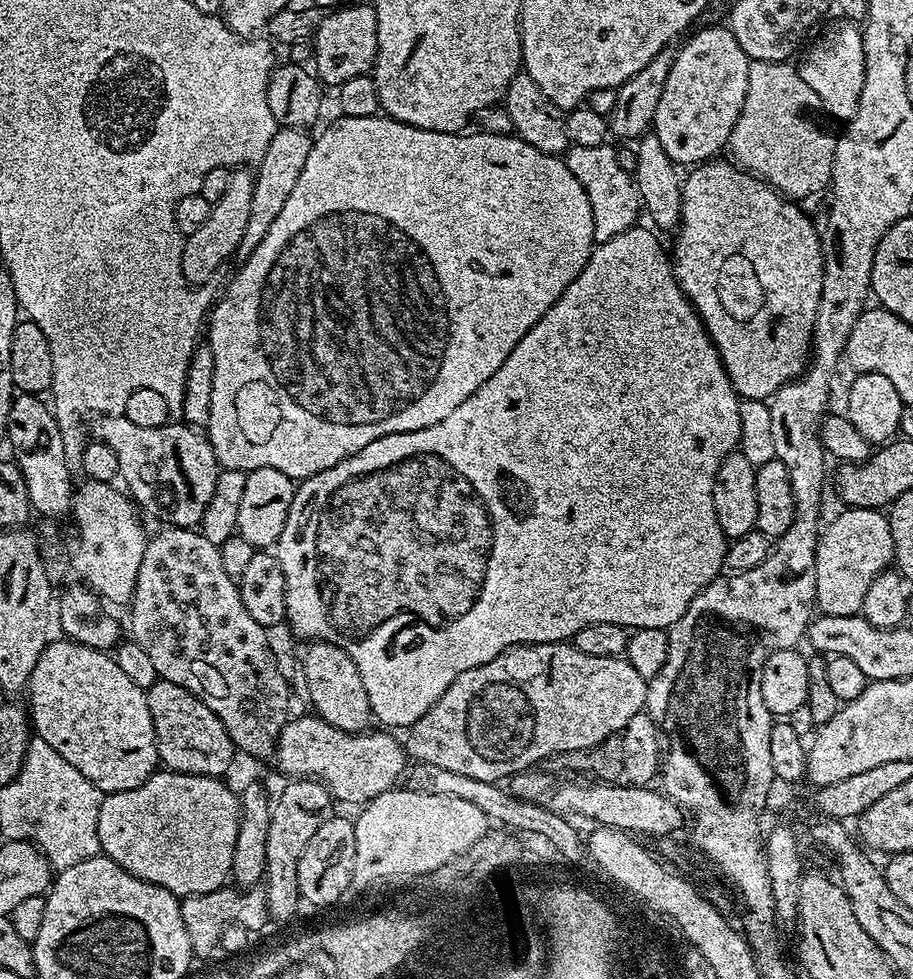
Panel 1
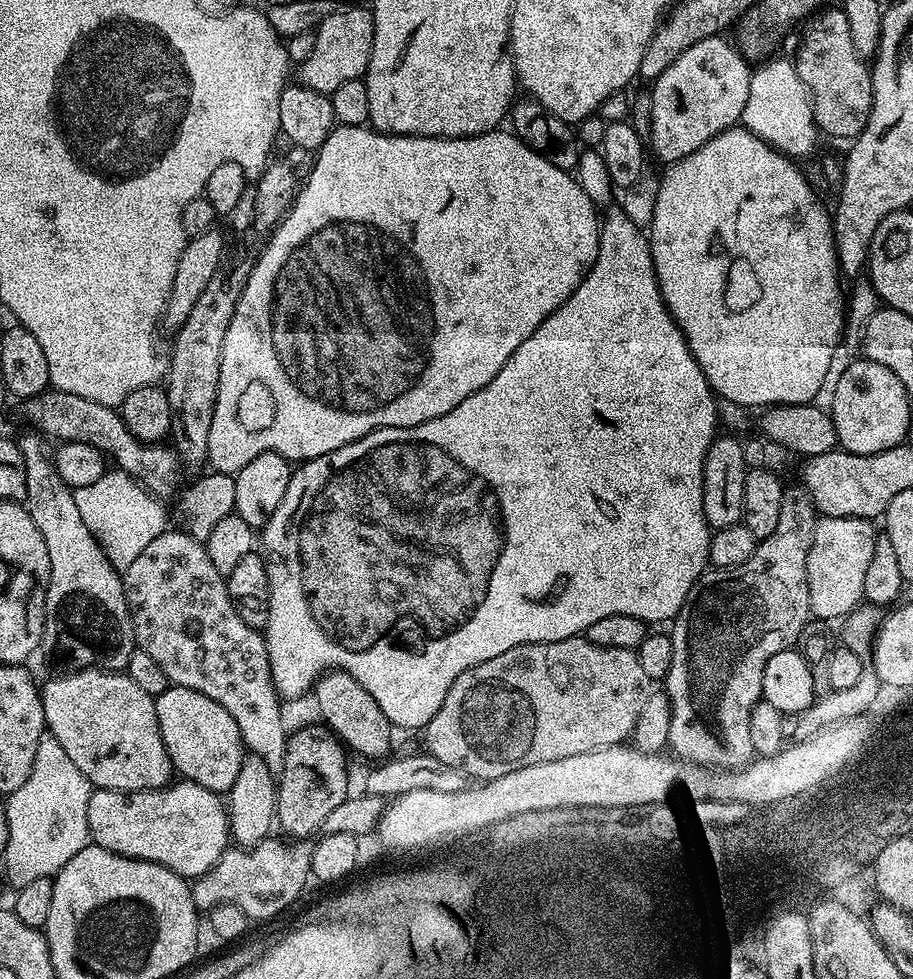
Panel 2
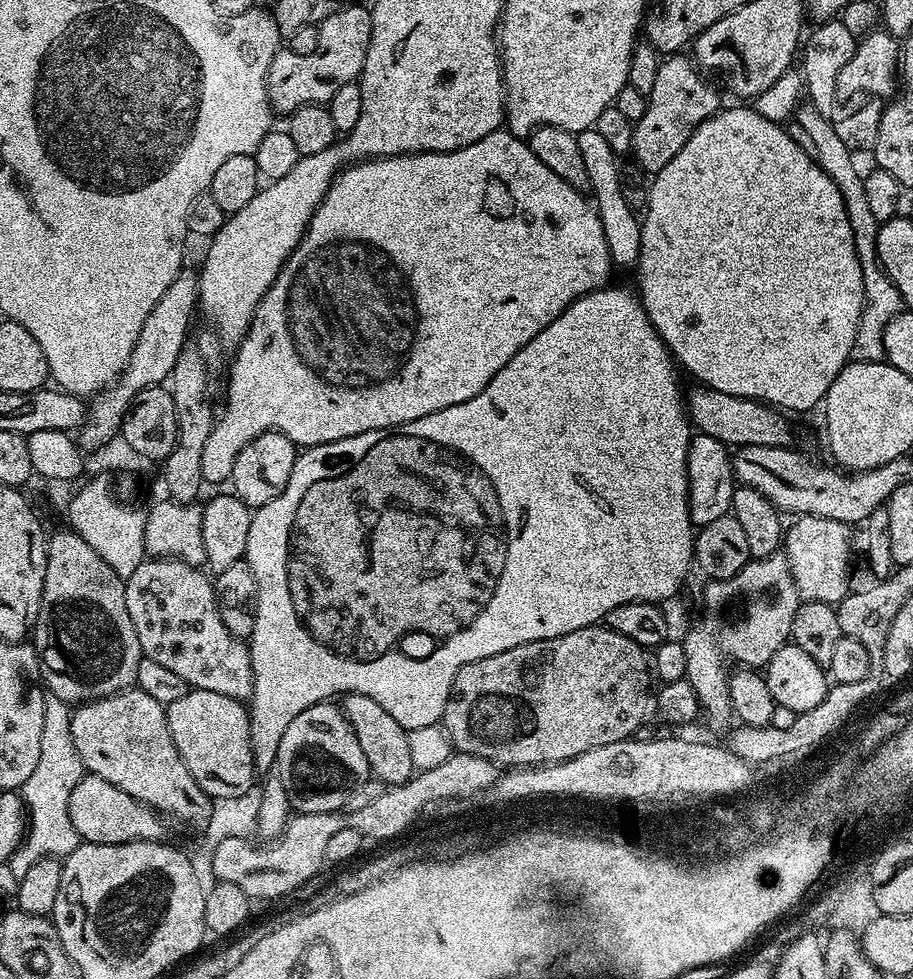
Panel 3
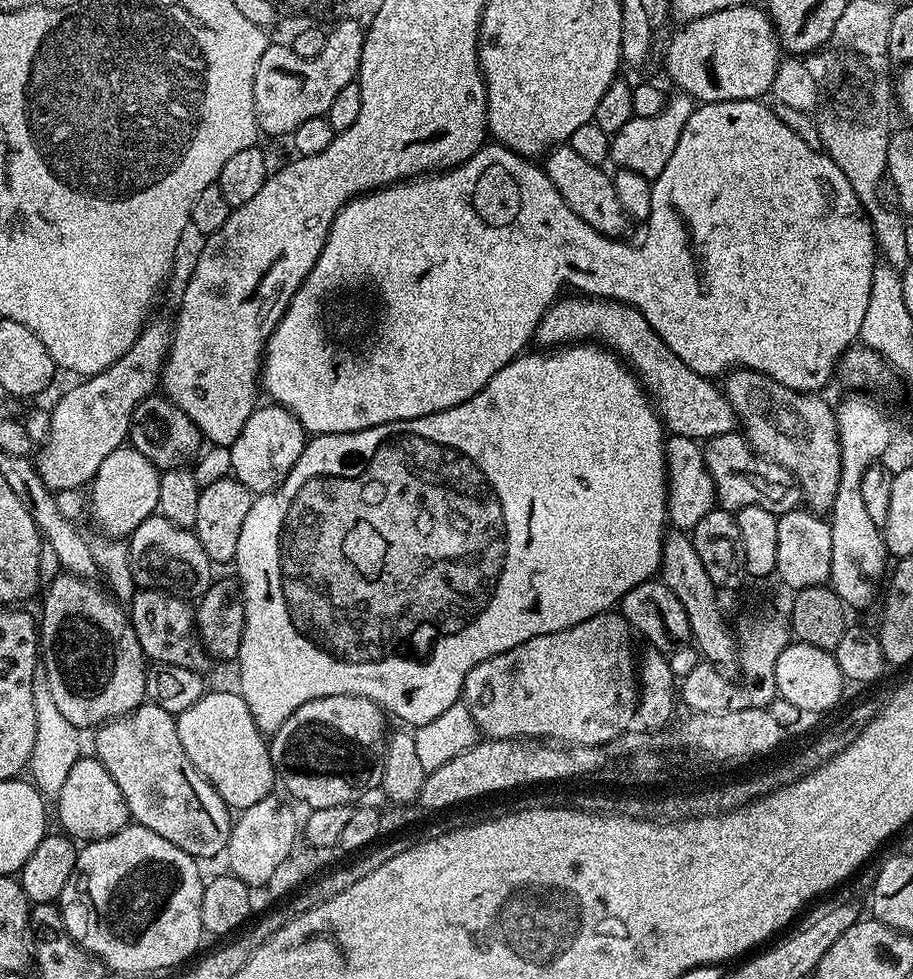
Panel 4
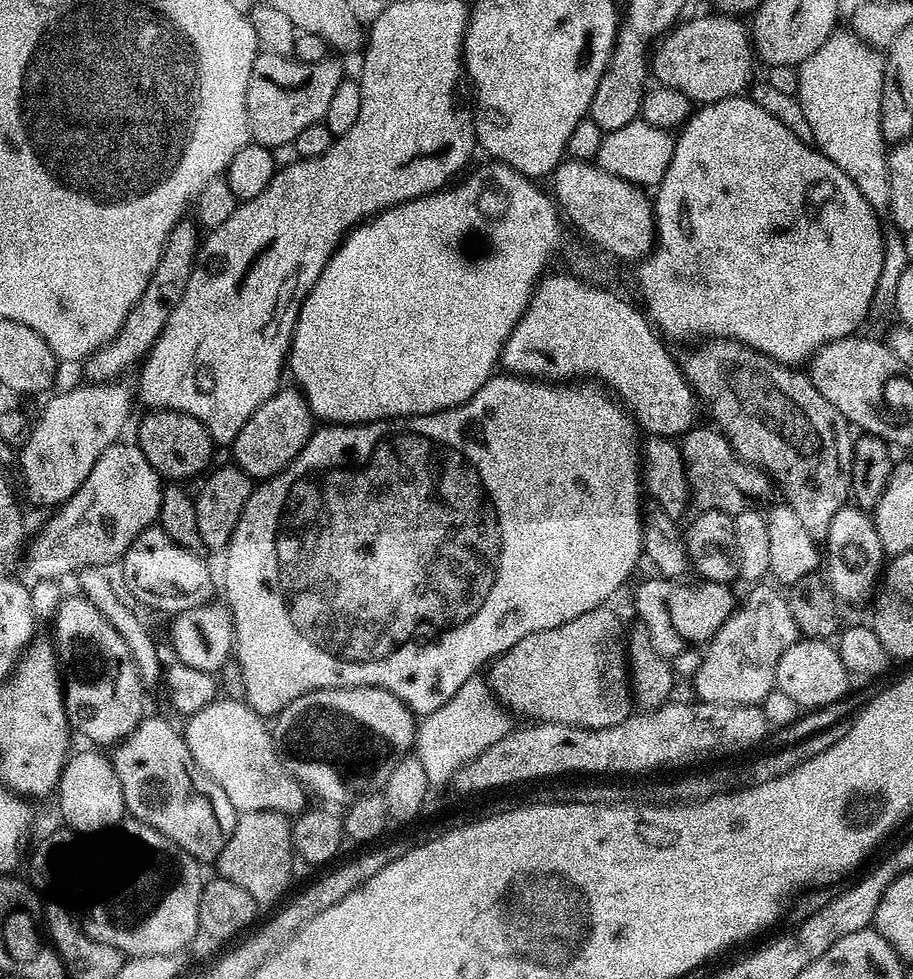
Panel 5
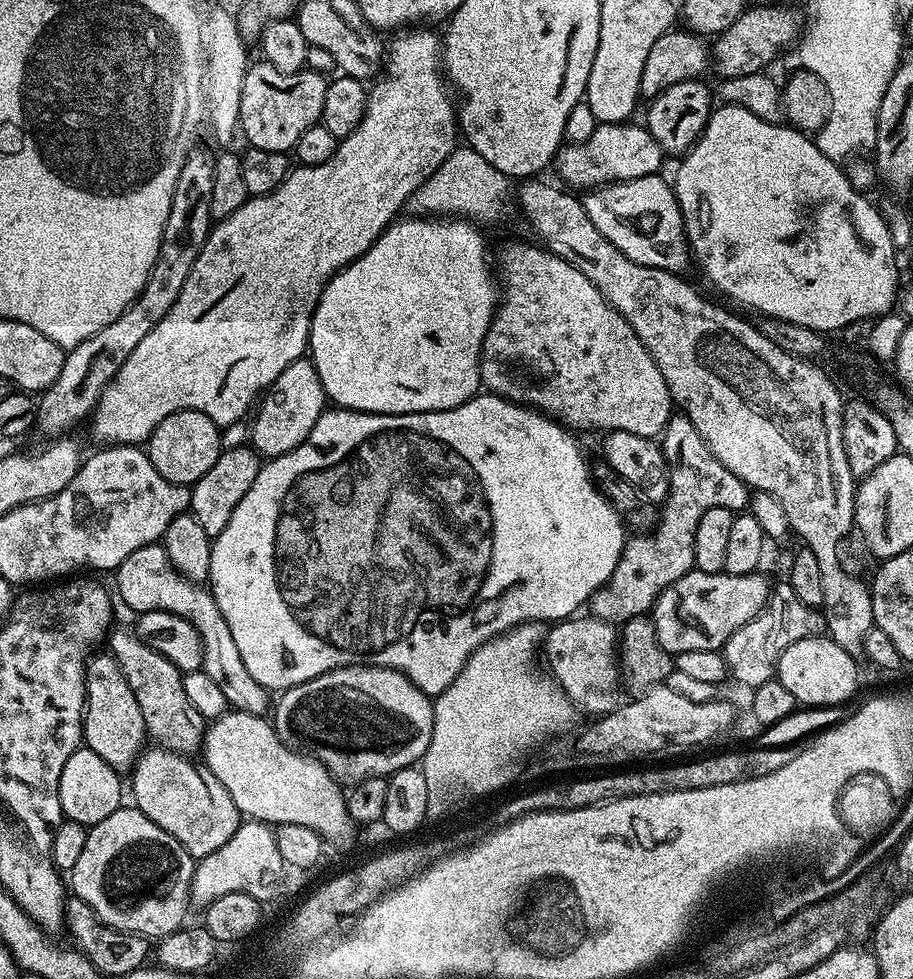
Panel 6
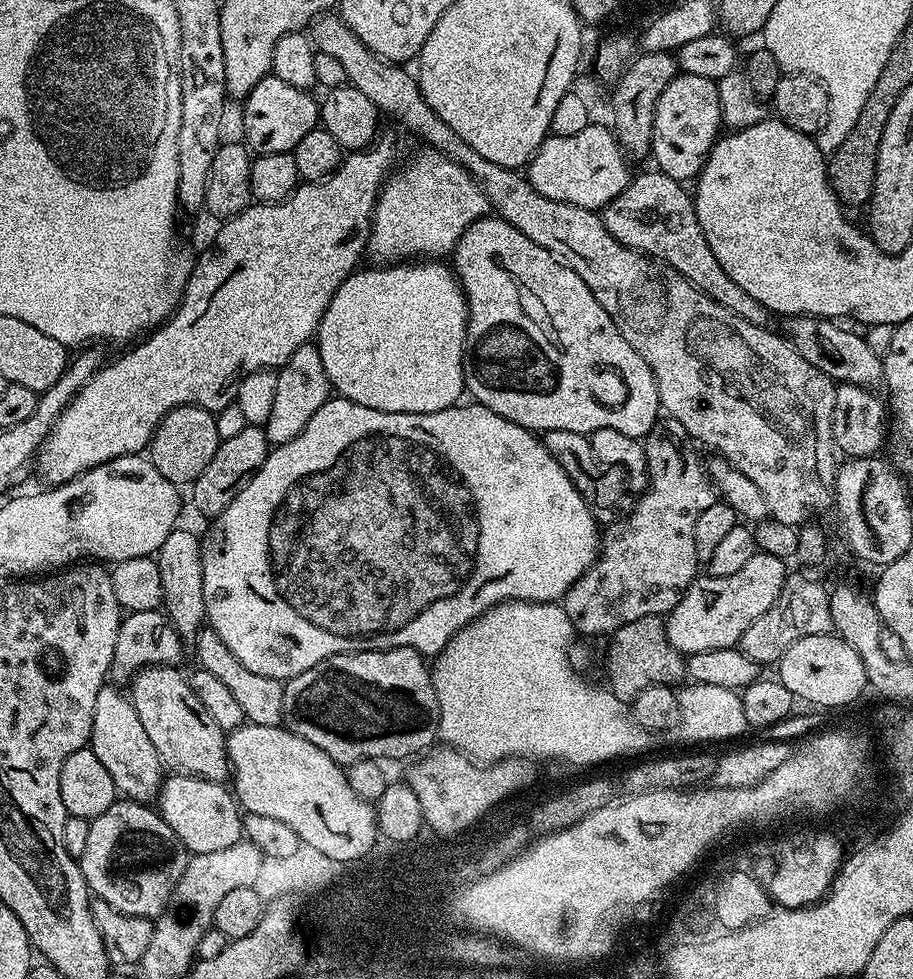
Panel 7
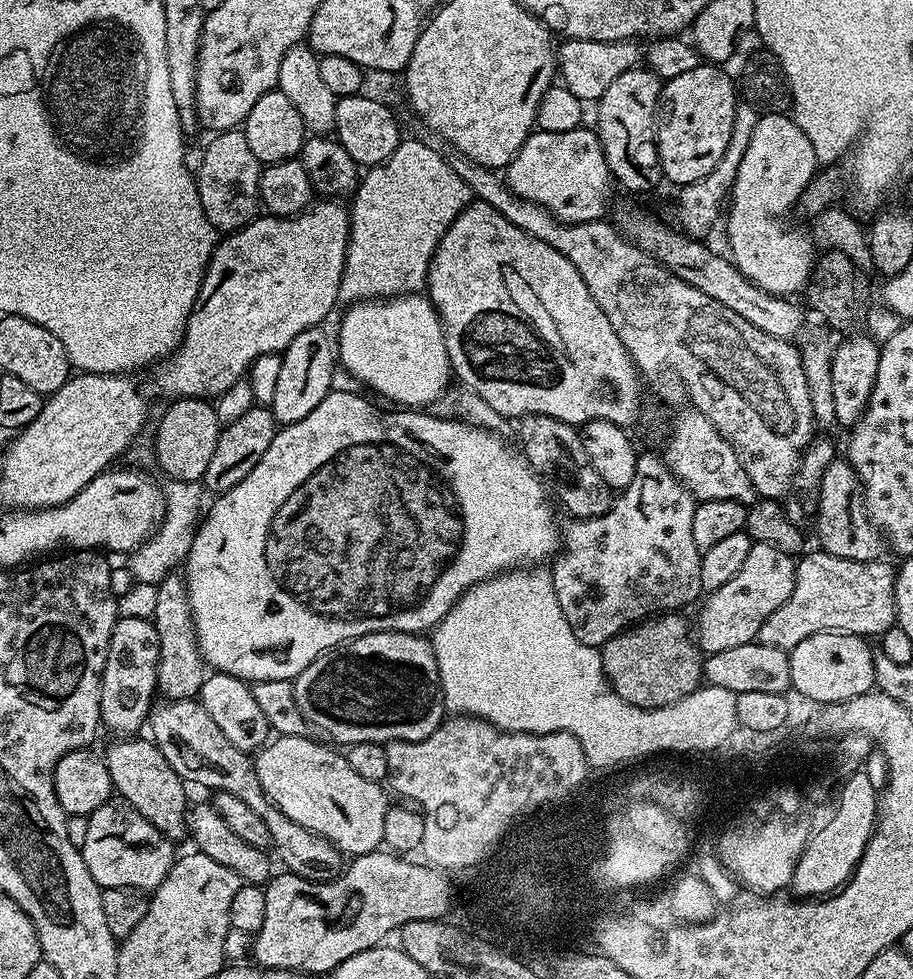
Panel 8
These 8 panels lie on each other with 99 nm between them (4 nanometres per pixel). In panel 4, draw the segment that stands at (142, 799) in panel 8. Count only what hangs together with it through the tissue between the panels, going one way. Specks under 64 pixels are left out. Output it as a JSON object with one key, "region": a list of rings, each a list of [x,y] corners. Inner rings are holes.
{"region":[[[59,574],[52,580],[52,585],[48,588],[48,593],[44,596],[44,609],[41,610],[40,616],[38,612],[38,648],[42,653],[42,676],[45,676],[46,687],[50,698],[54,698],[54,703],[58,706],[58,710],[66,718],[66,722],[70,722],[77,730],[95,730],[101,724],[108,723],[109,720],[117,720],[120,716],[127,716],[128,713],[134,711],[145,703],[146,700],[146,657],[142,646],[138,642],[138,638],[132,629],[132,622],[129,613],[99,583],[83,580],[81,576],[73,576],[71,574]]]}

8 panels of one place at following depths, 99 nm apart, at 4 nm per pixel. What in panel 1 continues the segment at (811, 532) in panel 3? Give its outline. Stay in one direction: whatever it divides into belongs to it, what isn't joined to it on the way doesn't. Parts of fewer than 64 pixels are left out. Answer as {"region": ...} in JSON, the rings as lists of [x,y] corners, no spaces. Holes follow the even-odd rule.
{"region":[[[849,507],[843,511],[823,525],[816,542],[816,608],[825,616],[857,615],[870,582],[893,563],[896,554],[883,511]]]}

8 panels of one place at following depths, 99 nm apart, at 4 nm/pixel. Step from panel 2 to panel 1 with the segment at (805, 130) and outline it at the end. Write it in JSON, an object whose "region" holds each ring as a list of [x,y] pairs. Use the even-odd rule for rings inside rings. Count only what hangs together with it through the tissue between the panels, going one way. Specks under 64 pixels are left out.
{"region":[[[754,60],[748,66],[748,89],[746,90],[746,102],[742,102],[742,114],[738,114],[738,122],[734,126],[734,130],[728,139],[728,148],[732,152],[731,159],[735,161],[739,167],[749,171],[754,176],[760,177],[761,180],[768,181],[777,192],[784,193],[788,198],[800,198],[796,196],[812,196],[815,192],[820,192],[829,187],[832,179],[832,159],[834,158],[834,150],[836,148],[837,137],[828,133],[828,128],[824,125],[825,117],[822,115],[820,107],[820,99],[818,94],[814,94],[814,90],[810,90],[810,86],[806,86],[806,82],[802,82],[802,78],[796,72],[795,67],[791,63],[783,64],[767,64],[761,60]]]}

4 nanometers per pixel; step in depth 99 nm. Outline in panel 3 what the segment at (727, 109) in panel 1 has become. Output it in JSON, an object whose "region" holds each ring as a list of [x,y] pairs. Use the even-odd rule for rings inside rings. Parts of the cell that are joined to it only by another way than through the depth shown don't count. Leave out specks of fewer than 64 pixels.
{"region":[[[672,54],[661,59],[657,81],[648,95],[646,114],[635,121],[632,130],[631,155],[636,156],[637,162],[648,174],[660,172],[662,166],[666,166],[666,162],[670,162],[670,158],[674,158],[674,154],[686,146],[690,134],[694,134],[694,130],[698,130],[706,118],[720,111],[722,101],[719,94],[703,78],[701,69],[687,55]]]}

